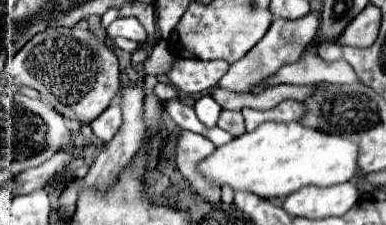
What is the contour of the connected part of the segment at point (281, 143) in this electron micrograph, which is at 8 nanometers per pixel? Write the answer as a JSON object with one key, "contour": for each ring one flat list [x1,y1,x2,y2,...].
{"contour":[[265,122,253,132,245,132,243,136,233,138,229,144,215,148,203,162,197,166,199,174,211,182,217,188,229,186,231,190,245,190,253,192,259,198,285,198,293,192,297,192,303,186,335,186,341,182,349,182,357,170,357,146,343,138,333,134,323,134,313,128,305,128,299,122,289,124,277,124,277,122]]}

